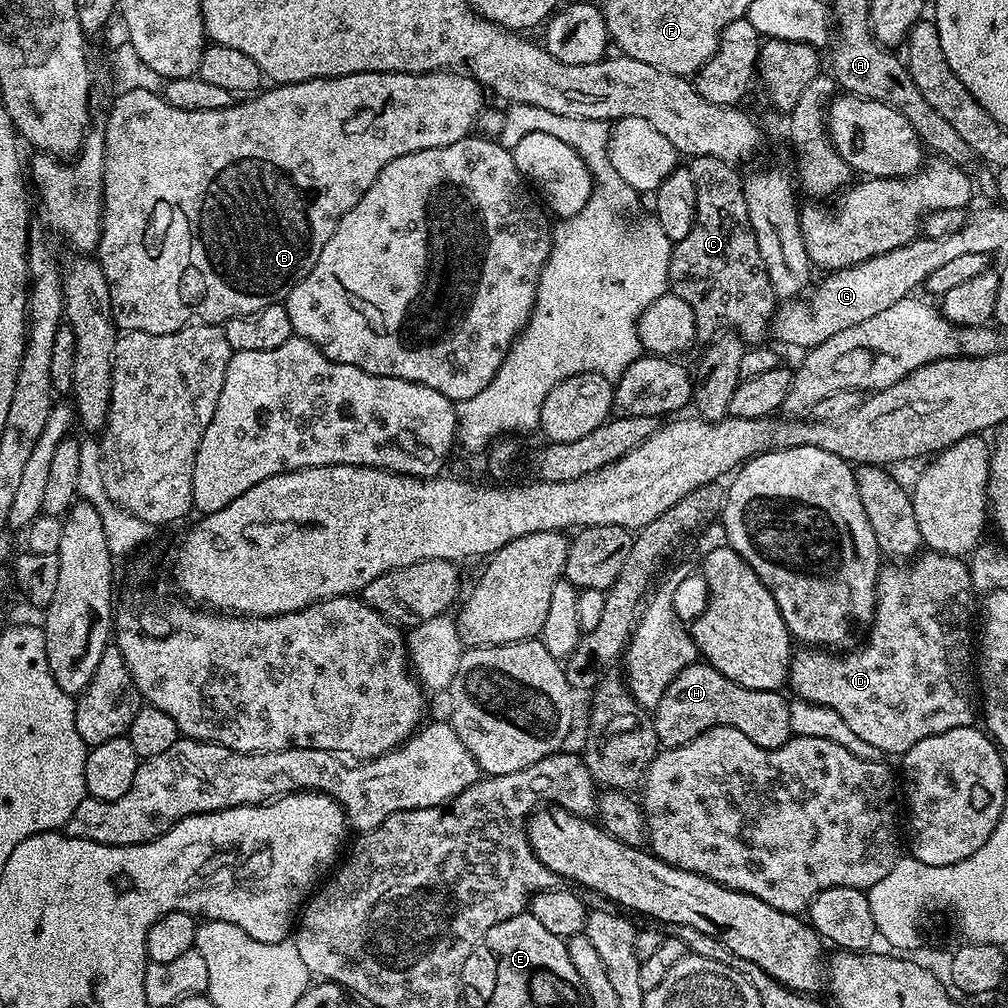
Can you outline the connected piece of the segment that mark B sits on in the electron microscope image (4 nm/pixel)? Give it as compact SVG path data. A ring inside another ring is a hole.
M445 70L443 72L363 72L362 74L350 74L349 76L327 76L326 78L314 78L306 82L294 82L293 84L278 84L269 87L269 92L261 91L251 98L244 98L241 104L236 104L233 108L200 108L193 106L190 110L178 110L170 102L164 99L159 91L150 90L130 90L129 93L119 93L112 104L112 109L108 112L108 121L102 125L104 133L104 145L106 154L104 155L104 221L100 231L100 245L94 250L100 262L102 274L106 274L106 282L110 286L110 306L114 310L117 329L124 332L145 332L146 334L174 334L183 328L189 328L192 324L218 324L223 325L224 321L241 316L242 314L254 314L271 304L279 304L287 300L290 290L310 274L310 270L318 262L318 254L322 254L322 246L330 242L330 234L338 226L338 222L348 213L352 207L374 186L374 178L382 174L382 170L394 158L402 158L406 154L414 154L418 150L434 150L442 146L450 146L454 142L463 140L465 136L473 131L472 123L480 116L480 111L484 108L485 89L473 76L465 74L460 70Z

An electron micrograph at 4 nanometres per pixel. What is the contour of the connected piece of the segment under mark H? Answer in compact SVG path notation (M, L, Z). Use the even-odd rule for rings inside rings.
M706 662L686 666L662 694L658 706L651 713L654 730L664 748L677 748L689 744L706 730L718 726L731 726L742 730L750 742L763 748L777 748L792 739L790 726L790 700L783 691L750 690L730 682Z

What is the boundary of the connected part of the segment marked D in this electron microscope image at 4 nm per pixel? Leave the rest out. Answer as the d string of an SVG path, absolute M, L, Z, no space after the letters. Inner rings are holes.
M929 550L921 551L911 564L912 568L907 568L909 565L904 562L888 562L881 567L880 576L876 579L876 614L867 629L868 644L862 645L860 649L857 647L855 650L841 651L839 654L833 654L819 646L800 646L793 651L792 660L788 663L787 687L792 688L791 695L795 699L804 700L807 704L833 708L838 718L842 718L842 722L846 722L846 726L850 726L850 730L854 730L854 734L862 738L862 742L870 742L870 746L878 746L878 750L885 757L903 757L904 753L910 750L910 746L914 746L914 742L922 742L922 738L930 738L946 730L967 728L975 721L972 719L975 716L977 719L978 716L978 676L974 671L974 628L972 632L972 611L975 608L977 611L978 596L972 585L969 565L961 557L947 556L946 553Z

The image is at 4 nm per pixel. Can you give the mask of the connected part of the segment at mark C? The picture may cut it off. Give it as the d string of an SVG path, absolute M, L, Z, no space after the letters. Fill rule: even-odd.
M697 156L690 167L696 187L694 226L690 226L686 238L675 241L668 287L690 307L700 308L700 292L708 292L708 284L724 284L728 292L736 292L736 284L740 284L744 276L752 276L752 272L760 276L760 272L766 272L766 266L762 254L758 254L758 242L750 226L741 173L736 173L733 165L714 156Z

